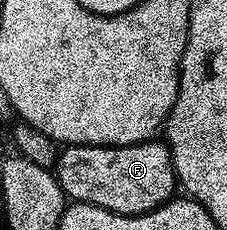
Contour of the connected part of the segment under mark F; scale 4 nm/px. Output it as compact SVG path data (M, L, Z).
M162 140L131 146L67 146L57 155L56 173L67 199L108 208L117 214L146 214L149 210L155 210L175 197L178 186L170 147Z

